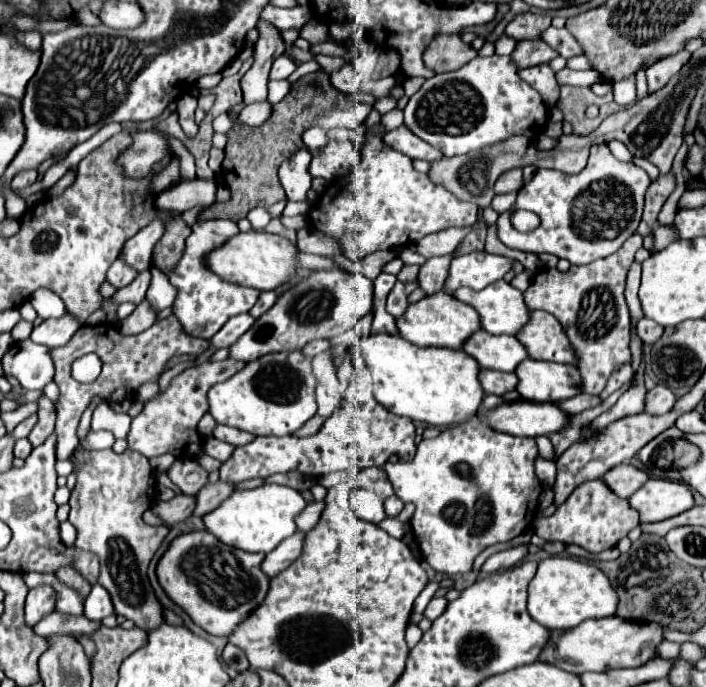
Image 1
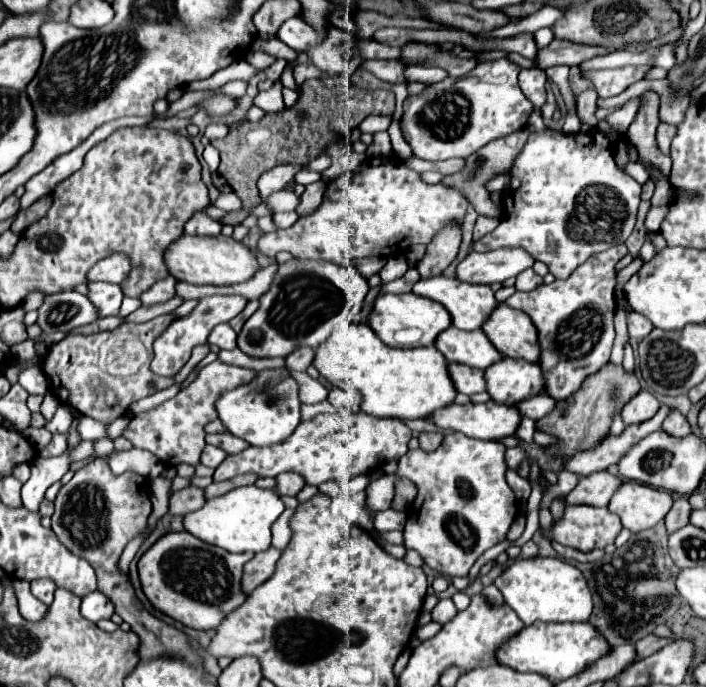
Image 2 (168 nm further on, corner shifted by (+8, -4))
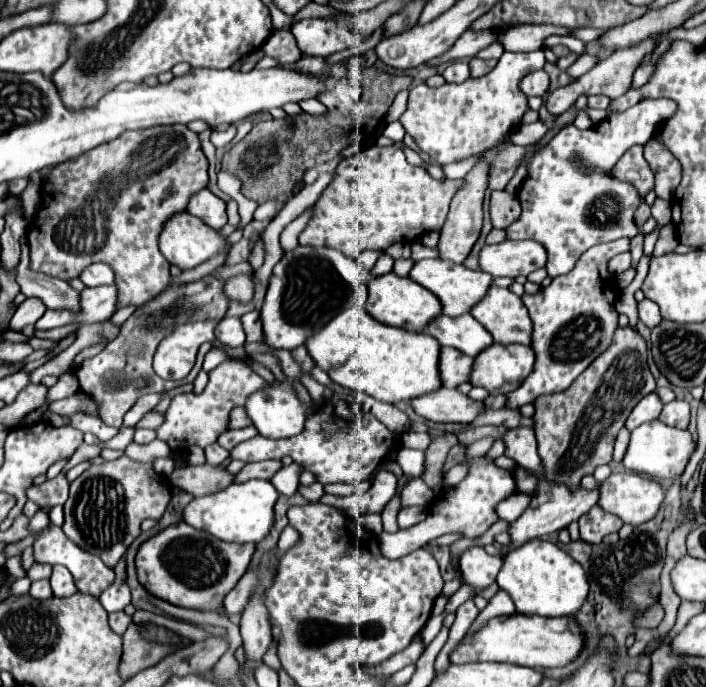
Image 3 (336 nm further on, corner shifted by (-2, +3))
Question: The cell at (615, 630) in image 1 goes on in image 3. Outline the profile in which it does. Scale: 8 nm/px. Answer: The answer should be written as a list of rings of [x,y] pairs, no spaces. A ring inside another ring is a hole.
[[[510,615],[496,617],[476,635],[466,637],[450,655],[452,663],[472,661],[500,661],[532,669],[552,669],[572,663],[584,649],[584,631],[574,617],[538,617],[538,615]],[[508,625],[514,625],[508,631]]]

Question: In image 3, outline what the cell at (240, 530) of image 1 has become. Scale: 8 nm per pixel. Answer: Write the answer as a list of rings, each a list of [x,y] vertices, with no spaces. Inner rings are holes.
[[[250,479],[246,483],[232,483],[230,487],[212,493],[212,495],[204,495],[204,497],[194,497],[188,507],[184,509],[184,521],[188,525],[192,525],[194,529],[200,531],[208,531],[210,535],[228,541],[228,543],[260,543],[272,529],[274,525],[274,505],[278,501],[278,491],[274,489],[274,485],[270,481],[260,481],[260,479]]]

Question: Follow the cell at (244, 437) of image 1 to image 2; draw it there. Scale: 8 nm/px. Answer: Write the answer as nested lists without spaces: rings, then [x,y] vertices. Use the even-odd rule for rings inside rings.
[[[208,434],[206,436],[206,444],[222,448],[226,454],[238,454],[244,448],[250,446],[246,440],[242,440],[238,436],[232,436],[232,434]]]

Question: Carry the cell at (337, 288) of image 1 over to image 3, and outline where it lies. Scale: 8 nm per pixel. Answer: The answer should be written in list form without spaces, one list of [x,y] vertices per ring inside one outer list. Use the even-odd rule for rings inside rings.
[[[302,247],[284,253],[284,257],[274,265],[268,293],[260,309],[260,319],[264,325],[264,343],[274,349],[296,349],[304,345],[310,335],[316,335],[338,311],[350,307],[352,301],[352,281],[360,277],[366,285],[366,271],[354,259],[342,251],[330,247]]]

